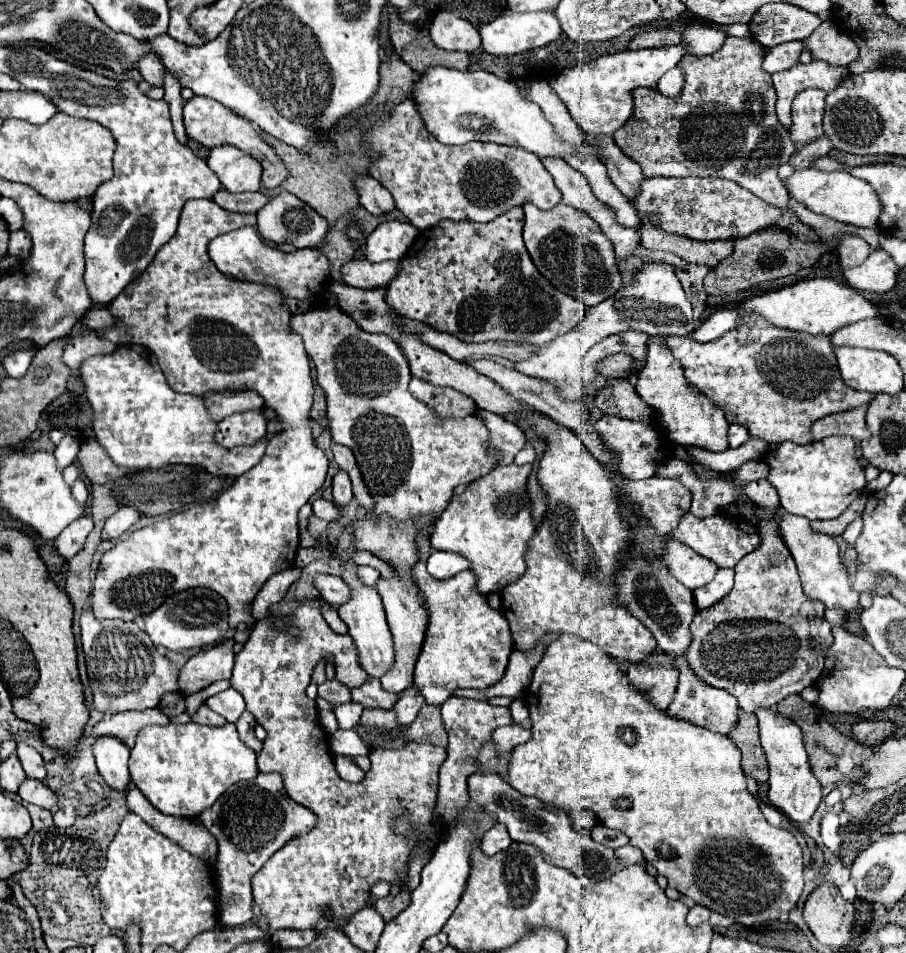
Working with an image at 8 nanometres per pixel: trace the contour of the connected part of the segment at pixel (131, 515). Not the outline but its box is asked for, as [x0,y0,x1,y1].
[103,506,143,540]

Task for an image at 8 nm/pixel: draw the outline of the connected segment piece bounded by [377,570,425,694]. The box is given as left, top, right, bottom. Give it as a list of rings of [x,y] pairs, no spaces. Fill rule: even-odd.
[[[393,570],[391,580],[381,578],[377,582],[377,590],[381,592],[381,598],[383,598],[383,606],[387,612],[387,624],[393,634],[393,648],[395,648],[393,666],[389,668],[387,674],[381,676],[381,686],[387,692],[399,694],[413,684],[413,670],[415,670],[417,658],[421,654],[421,644],[425,638],[425,608],[421,608],[421,600],[413,596],[413,588],[405,588],[405,584],[401,584],[401,576],[397,576],[397,570]]]

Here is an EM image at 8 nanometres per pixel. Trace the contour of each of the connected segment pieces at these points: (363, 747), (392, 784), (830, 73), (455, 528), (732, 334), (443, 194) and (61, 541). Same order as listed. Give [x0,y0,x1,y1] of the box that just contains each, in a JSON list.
[[331,730,369,756],[231,598,447,932],[773,60,849,130],[431,464,537,596],[667,312,873,444],[371,98,561,230],[55,516,93,558]]

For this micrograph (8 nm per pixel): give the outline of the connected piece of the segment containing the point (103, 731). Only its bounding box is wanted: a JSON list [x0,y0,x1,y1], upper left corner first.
[89,710,169,748]

